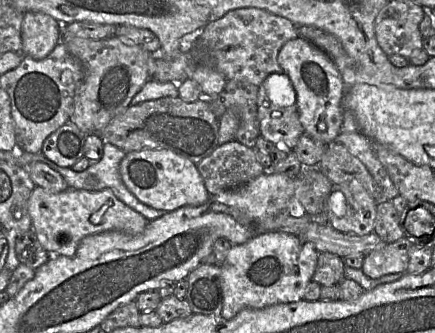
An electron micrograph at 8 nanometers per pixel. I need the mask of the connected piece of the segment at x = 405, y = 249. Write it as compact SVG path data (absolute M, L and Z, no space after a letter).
M407 238L370 252L363 258L362 272L371 279L393 273L406 273L409 253L414 244Z

